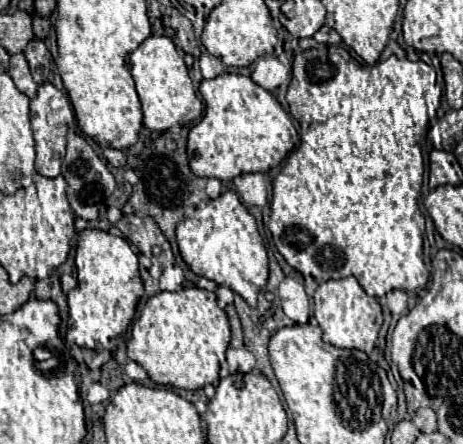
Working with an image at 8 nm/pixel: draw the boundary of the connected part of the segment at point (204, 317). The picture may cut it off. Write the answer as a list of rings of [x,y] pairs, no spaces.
[[[189,286],[181,292],[159,292],[147,300],[131,332],[127,356],[141,364],[149,378],[159,386],[197,390],[205,384],[219,382],[221,366],[215,348],[227,348],[229,340],[229,320],[227,314],[217,306],[215,294]]]

